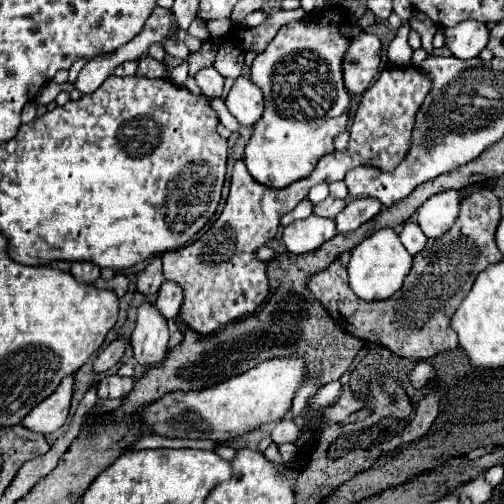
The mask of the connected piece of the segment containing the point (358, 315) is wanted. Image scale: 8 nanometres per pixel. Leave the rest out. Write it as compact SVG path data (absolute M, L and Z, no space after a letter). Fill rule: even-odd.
M484 188L484 190L478 190L470 196L466 196L462 200L460 216L458 216L456 224L444 236L440 236L436 240L430 238L426 242L424 252L420 252L420 256L412 258L410 274L404 278L404 284L402 284L400 292L396 292L388 300L366 302L366 300L360 300L356 294L352 294L352 290L348 288L346 268L342 266L342 262L338 258L328 268L314 274L308 282L308 288L310 288L312 296L328 310L332 320L336 322L336 318L338 318L340 328L344 328L348 334L352 334L356 338L362 338L366 342L368 340L376 342L376 344L392 350L396 356L436 356L436 354L442 354L442 352L450 352L458 346L458 338L456 338L454 330L450 328L452 314L456 312L460 302L470 292L476 276L488 264L502 260L502 252L498 250L498 246L494 242L494 232L496 232L498 222L500 222L500 202L498 202L498 198L494 196L492 190Z

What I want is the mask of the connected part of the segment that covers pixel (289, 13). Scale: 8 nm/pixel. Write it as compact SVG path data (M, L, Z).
M296 8L296 10L276 10L268 16L268 20L256 28L244 28L244 34L242 34L242 50L244 52L264 52L266 46L272 42L272 38L276 36L276 32L292 22L292 20L300 20L304 18L306 12L302 8Z

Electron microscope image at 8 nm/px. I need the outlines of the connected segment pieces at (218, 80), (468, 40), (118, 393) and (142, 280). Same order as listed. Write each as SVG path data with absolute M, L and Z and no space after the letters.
M204 68L196 74L196 84L208 98L218 98L222 96L224 88L224 78L214 70L214 68Z
M464 20L454 28L444 28L446 46L456 58L476 58L488 44L488 26L476 20Z
M108 374L108 376L104 376L96 384L96 390L98 390L100 398L122 398L122 396L132 392L134 382L136 382L134 378L124 378L124 376L118 376L118 374Z
M154 258L140 274L138 274L138 282L136 288L142 294L156 294L158 288L162 286L164 276L162 276L162 260Z

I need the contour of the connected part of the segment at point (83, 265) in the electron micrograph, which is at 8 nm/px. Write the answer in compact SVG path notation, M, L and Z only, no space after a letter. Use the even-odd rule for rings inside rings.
M74 262L70 274L82 284L94 284L100 278L100 268L90 262Z

